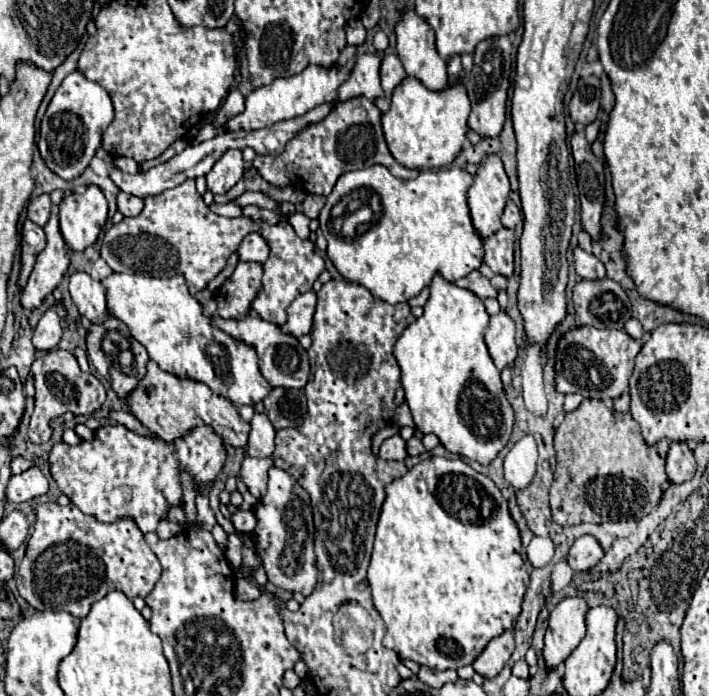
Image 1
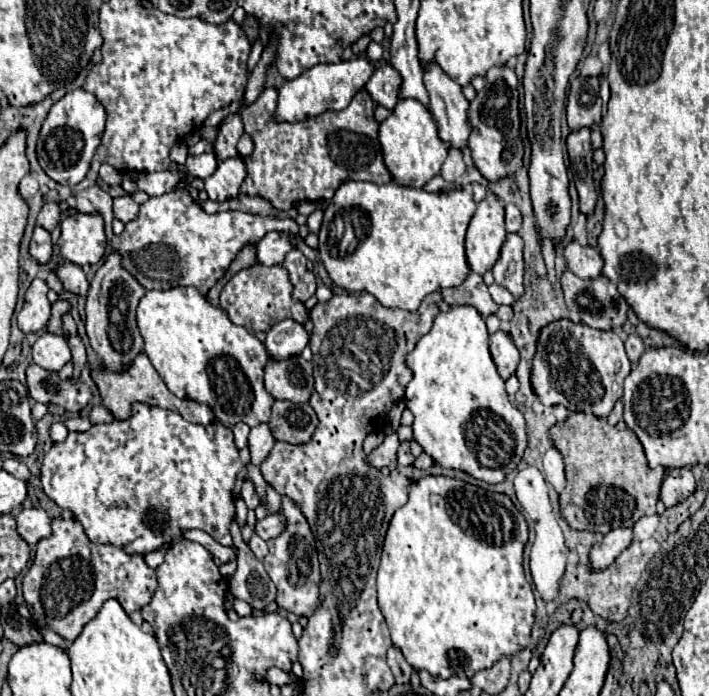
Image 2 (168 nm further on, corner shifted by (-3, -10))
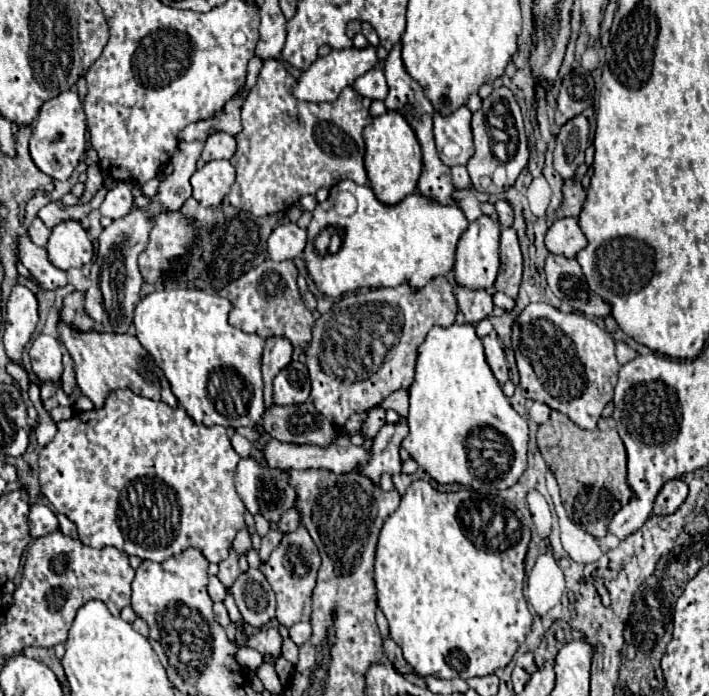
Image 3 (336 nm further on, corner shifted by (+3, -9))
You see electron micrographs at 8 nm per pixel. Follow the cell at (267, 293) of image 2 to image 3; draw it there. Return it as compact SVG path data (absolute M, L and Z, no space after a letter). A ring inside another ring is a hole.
M265 260L261 266L233 280L219 294L233 302L233 310L229 314L229 322L233 326L245 332L255 332L261 338L281 336L287 338L293 344L293 348L307 350L311 342L311 330L315 326L315 318L301 302L301 294L297 286L297 268L291 260L283 260L283 262Z

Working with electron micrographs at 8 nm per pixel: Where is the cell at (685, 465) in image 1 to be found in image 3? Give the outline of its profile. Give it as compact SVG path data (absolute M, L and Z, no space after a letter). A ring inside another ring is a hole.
M679 478L679 480L673 480L673 482L667 482L657 498L655 498L655 506L653 506L653 512L659 514L659 516L667 516L667 514L673 514L677 512L677 508L685 502L687 498L687 484Z

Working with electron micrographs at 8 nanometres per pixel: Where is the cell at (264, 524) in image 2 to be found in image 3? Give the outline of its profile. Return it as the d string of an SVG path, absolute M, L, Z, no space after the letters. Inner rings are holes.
M293 508L293 510L285 512L285 518L281 518L281 522L275 528L281 532L293 532L299 524L301 524L301 514L299 514L299 510Z

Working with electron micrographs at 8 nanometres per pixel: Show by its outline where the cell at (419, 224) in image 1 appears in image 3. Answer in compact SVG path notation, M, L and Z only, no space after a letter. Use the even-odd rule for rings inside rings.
M353 180L339 182L335 190L349 190L357 198L357 212L340 215L334 206L335 198L319 202L313 210L303 260L309 278L321 294L339 298L359 288L399 286L401 282L421 288L437 274L449 274L453 270L457 240L469 226L457 204L441 206L415 192L395 206L385 206L369 186L359 186ZM335 234L341 238L341 244L331 250L331 238Z

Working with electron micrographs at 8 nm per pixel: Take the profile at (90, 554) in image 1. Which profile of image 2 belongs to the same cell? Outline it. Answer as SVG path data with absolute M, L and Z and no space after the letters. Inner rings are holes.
M53 519L51 529L51 537L37 543L35 561L23 577L23 597L31 615L37 621L51 621L51 629L67 643L79 637L83 627L99 613L107 599L117 599L127 613L139 611L151 601L157 589L157 575L155 569L145 563L143 555L129 555L121 547L89 541L77 519ZM45 615L63 617L49 619Z

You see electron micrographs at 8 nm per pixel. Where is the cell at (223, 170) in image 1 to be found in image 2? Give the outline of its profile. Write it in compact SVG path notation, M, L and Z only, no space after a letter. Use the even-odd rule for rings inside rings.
M235 157L221 161L217 171L203 183L211 201L227 201L239 195L239 187L245 177L247 177L245 161L241 157Z

